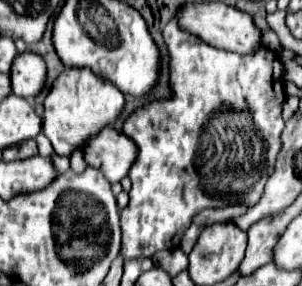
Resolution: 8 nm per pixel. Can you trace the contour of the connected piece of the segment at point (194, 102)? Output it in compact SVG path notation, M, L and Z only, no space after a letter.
M172 17L164 27L164 39L170 53L170 85L174 97L136 109L122 127L140 149L128 175L132 181L130 203L120 213L120 253L124 259L152 257L162 249L178 247L182 233L190 227L190 221L198 211L236 203L256 205L264 193L268 177L274 173L274 163L280 151L280 135L284 129L282 103L286 93L282 83L284 65L274 51L242 57L214 49L202 39L196 39L190 31L184 31L178 17Z

